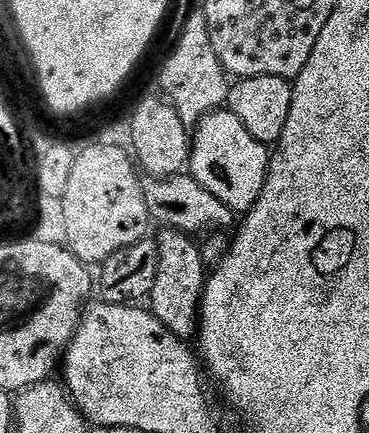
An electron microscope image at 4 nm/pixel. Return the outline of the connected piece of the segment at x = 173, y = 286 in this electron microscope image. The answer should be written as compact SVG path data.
M170 228L162 232L164 234L157 238L159 263L157 280L153 280L149 295L149 309L157 320L161 320L161 324L165 324L165 328L169 328L169 332L173 332L180 340L191 340L201 326L203 287L207 285L209 270L203 261L200 243L195 243L192 235Z

